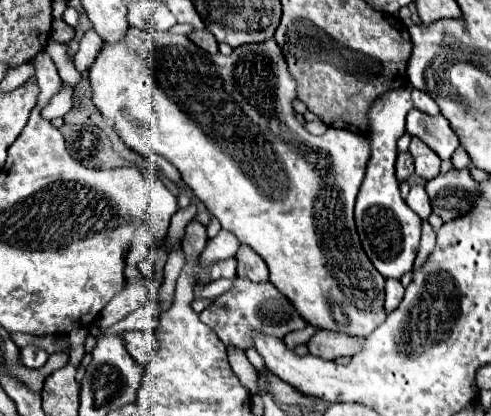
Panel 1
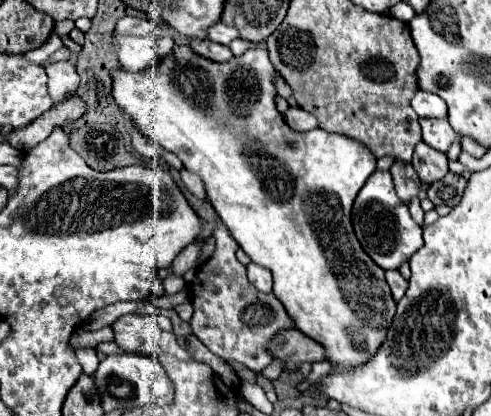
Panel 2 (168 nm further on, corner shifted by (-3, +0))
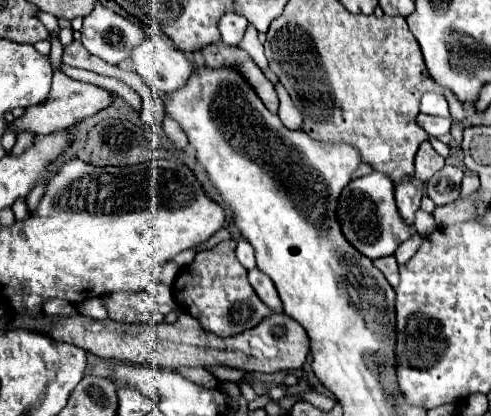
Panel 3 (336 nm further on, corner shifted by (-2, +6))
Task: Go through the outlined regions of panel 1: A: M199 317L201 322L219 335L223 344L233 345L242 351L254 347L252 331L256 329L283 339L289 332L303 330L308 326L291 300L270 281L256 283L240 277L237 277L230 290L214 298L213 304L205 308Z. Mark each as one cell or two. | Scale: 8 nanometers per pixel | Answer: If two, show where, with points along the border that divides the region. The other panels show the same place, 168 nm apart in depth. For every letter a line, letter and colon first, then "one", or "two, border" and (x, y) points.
A: one

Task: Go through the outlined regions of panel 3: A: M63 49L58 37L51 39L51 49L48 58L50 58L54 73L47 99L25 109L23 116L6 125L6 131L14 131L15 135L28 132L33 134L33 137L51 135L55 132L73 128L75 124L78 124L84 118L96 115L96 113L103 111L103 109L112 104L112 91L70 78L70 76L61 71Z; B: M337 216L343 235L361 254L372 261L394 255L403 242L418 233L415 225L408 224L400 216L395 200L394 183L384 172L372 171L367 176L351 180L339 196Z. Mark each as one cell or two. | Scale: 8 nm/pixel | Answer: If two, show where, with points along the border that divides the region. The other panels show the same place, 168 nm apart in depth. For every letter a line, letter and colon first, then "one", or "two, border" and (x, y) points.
A: one
B: one

